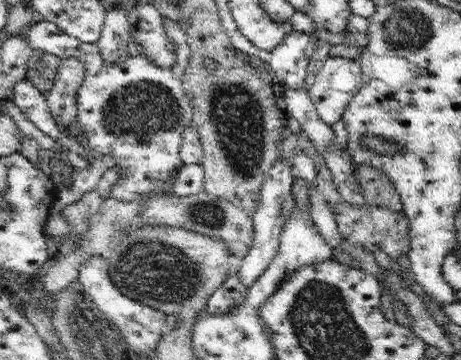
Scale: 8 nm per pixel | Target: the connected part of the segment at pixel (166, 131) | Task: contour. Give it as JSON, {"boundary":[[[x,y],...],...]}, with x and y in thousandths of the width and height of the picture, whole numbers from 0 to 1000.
{"boundary":[[[351,47],[358,86],[380,125],[380,178],[351,189],[310,150],[280,156],[269,172],[228,181],[210,122],[176,119],[150,103],[111,58],[69,61],[52,83],[69,139],[119,150],[128,164],[171,161],[187,186],[167,289],[167,353],[187,389],[171,386],[182,411],[206,428],[241,428],[249,461],[280,481],[241,525],[241,547],[286,558],[308,539],[367,533],[382,483],[397,461],[388,403],[397,369],[414,353],[419,294],[403,267],[395,228],[410,183],[412,136],[406,97],[386,61]]]}

